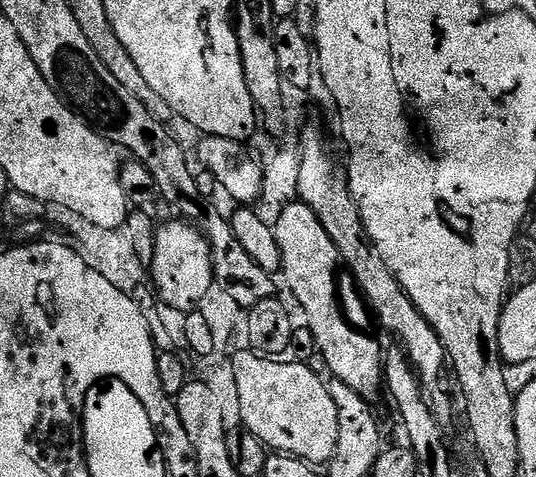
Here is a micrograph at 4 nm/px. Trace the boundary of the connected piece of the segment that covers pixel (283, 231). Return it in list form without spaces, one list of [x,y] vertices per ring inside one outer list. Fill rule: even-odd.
[[[301,201],[284,206],[279,212],[279,220],[273,223],[277,245],[282,259],[281,275],[287,278],[287,287],[295,294],[297,302],[307,314],[306,326],[310,327],[316,339],[318,354],[323,355],[327,367],[334,378],[340,379],[353,393],[362,399],[375,401],[379,391],[384,390],[383,365],[385,362],[384,344],[379,344],[371,335],[363,331],[354,331],[343,320],[339,312],[339,301],[335,297],[335,270],[341,267],[339,251],[333,245],[325,225]]]

